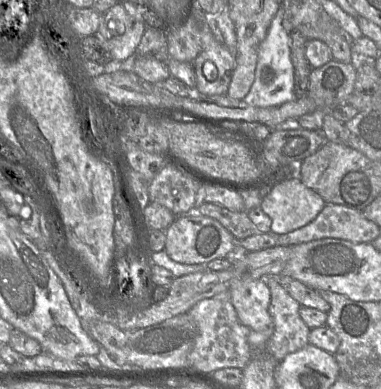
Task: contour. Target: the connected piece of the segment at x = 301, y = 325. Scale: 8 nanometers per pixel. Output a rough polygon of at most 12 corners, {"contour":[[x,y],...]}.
{"contour":[[267,277],[274,332],[268,351],[282,361],[309,344],[301,305]]}

